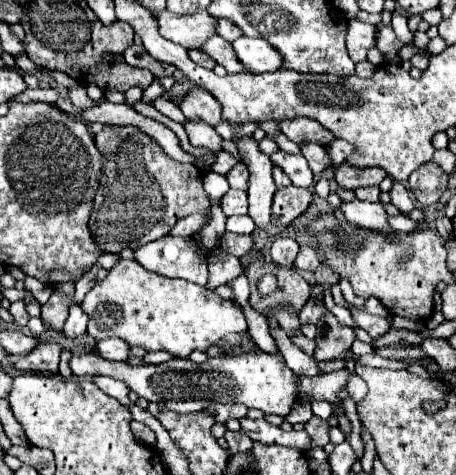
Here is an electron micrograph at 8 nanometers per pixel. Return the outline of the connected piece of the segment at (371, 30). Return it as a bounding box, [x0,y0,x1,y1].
[347,20,377,62]

